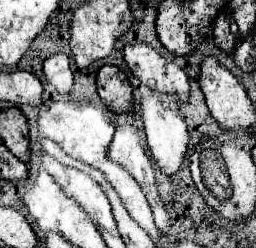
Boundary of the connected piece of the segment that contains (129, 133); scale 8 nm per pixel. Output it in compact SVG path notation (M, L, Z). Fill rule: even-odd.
M119 119L115 137L109 145L109 157L133 175L133 179L141 185L149 207L163 207L153 177L153 165L139 141L137 129L129 119Z

